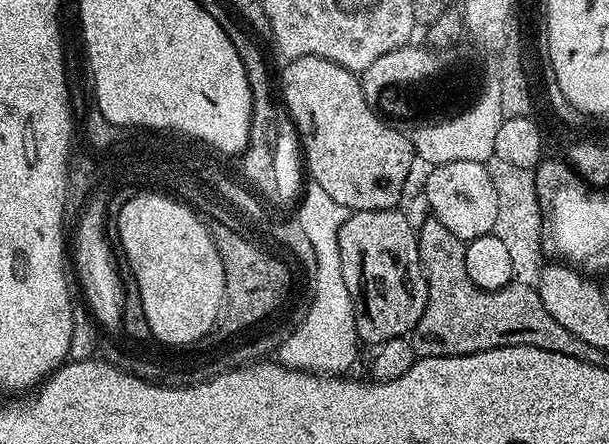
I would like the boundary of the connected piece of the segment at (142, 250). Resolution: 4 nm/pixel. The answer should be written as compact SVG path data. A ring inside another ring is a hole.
M146 192L133 194L121 206L117 216L118 246L124 249L123 261L130 264L138 284L149 335L153 339L168 339L169 342L187 342L203 334L216 313L216 305L220 300L222 256L205 219L192 206L164 192L143 193Z

